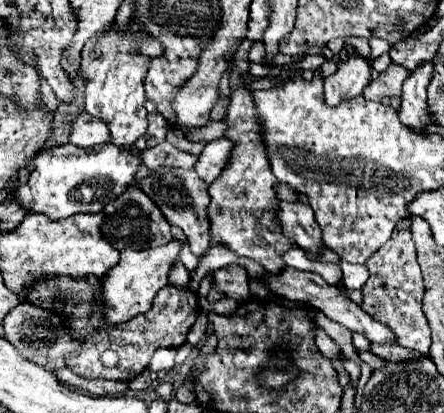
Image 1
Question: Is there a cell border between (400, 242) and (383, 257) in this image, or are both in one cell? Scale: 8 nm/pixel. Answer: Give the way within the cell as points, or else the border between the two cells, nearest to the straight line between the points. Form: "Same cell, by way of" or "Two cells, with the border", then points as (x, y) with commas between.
Same cell, by way of (394, 251)

